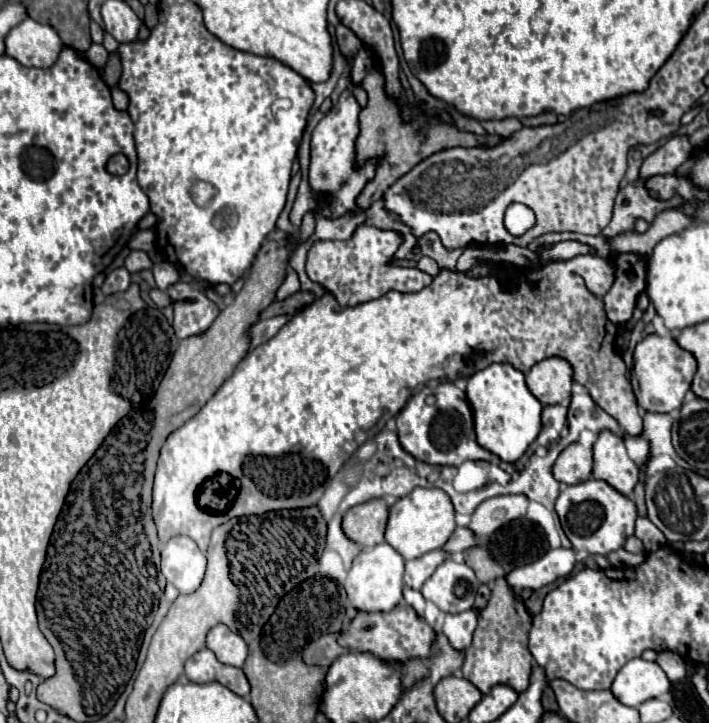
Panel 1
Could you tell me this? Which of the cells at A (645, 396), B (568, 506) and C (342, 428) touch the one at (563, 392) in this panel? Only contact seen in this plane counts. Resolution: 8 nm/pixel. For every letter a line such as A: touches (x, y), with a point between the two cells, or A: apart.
A: apart
B: apart
C: touches (556, 356)

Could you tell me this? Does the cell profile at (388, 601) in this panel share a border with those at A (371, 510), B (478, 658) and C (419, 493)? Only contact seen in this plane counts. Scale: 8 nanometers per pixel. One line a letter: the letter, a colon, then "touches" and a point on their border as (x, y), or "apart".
A: touches (373, 546)
B: apart
C: touches (395, 550)

